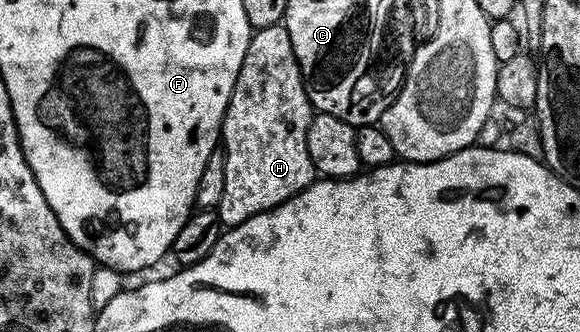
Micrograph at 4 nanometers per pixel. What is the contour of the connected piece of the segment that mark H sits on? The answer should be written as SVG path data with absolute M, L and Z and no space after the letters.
M283 24L256 30L246 48L246 60L242 60L230 104L224 113L224 125L220 127L226 185L222 188L218 213L225 227L237 226L250 220L250 216L281 206L285 200L306 189L317 177L310 160L310 148L306 148L306 132L310 132L313 113L302 72L294 56L294 44L290 44L290 32L286 32Z

